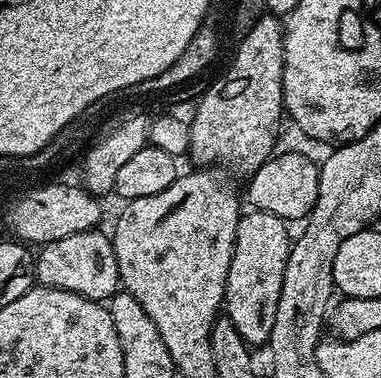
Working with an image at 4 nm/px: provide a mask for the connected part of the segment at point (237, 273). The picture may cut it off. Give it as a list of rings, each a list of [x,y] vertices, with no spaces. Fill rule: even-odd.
[[[247,210],[238,220],[236,245],[232,253],[232,265],[228,265],[224,315],[240,329],[240,337],[251,348],[269,344],[272,324],[276,322],[276,309],[280,305],[280,285],[284,285],[284,265],[288,265],[288,253],[292,234],[287,220],[272,213]]]

